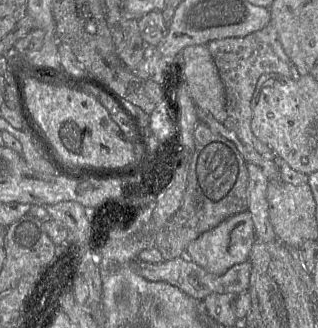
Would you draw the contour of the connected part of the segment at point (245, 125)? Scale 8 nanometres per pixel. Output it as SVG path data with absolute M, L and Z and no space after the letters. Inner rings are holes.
M272 21L261 30L248 34L245 37L215 39L206 45L214 59L219 76L225 87L227 118L223 124L226 128L235 132L244 144L252 147L264 158L274 160L275 152L261 142L251 129L251 101L256 84L259 77L266 73L280 74L292 80L298 80L301 75L284 52Z

